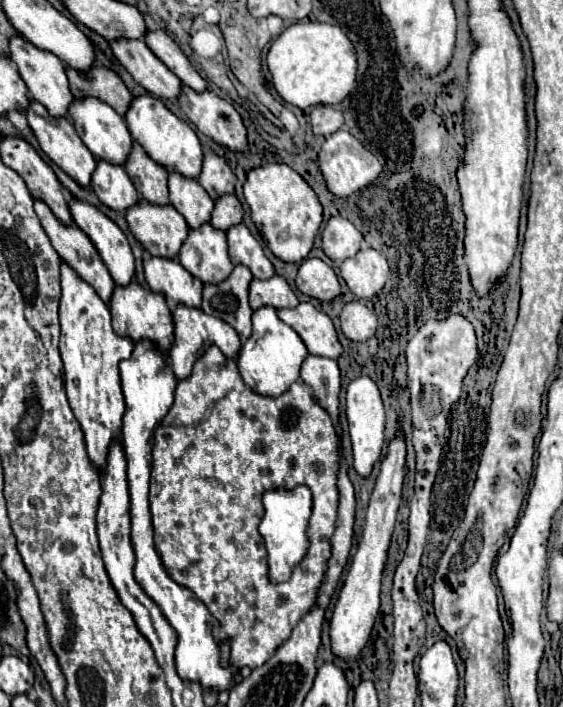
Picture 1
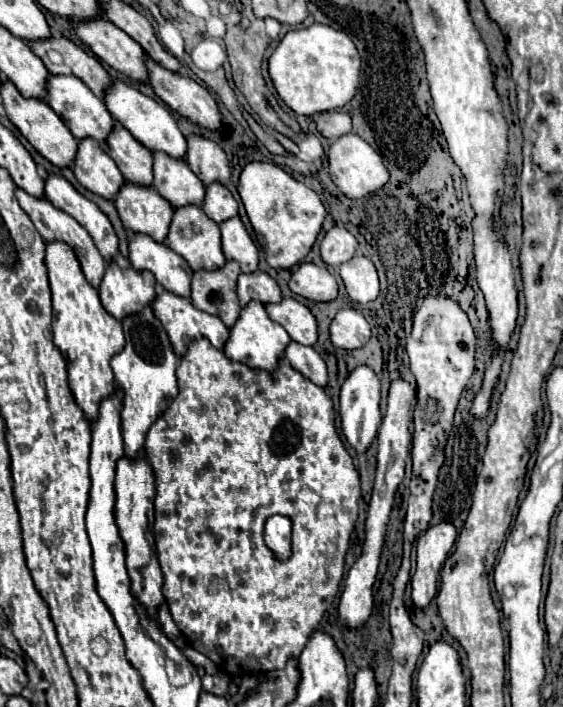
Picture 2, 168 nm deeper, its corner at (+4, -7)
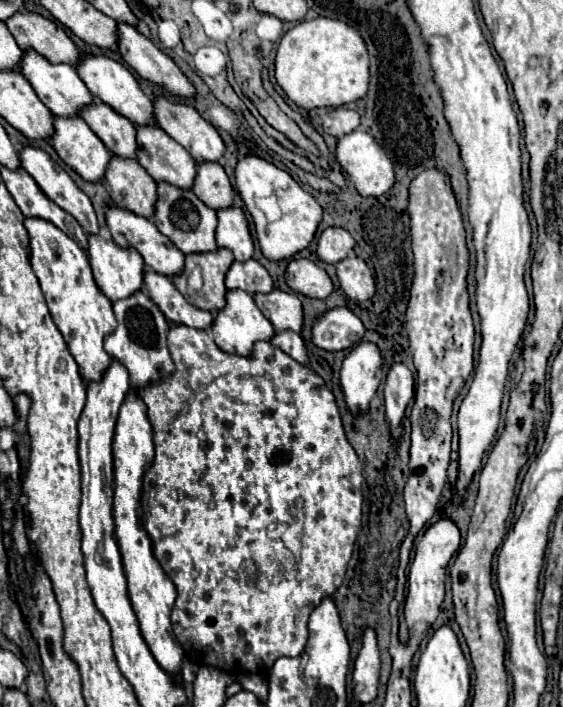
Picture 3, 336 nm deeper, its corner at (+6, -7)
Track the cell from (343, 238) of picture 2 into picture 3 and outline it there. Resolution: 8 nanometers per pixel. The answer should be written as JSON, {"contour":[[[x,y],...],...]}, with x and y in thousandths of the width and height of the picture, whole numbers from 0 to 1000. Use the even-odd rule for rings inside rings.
{"contour":[[[579,322],[565,339],[565,365],[579,373],[600,373],[618,362],[629,345],[611,322]]]}

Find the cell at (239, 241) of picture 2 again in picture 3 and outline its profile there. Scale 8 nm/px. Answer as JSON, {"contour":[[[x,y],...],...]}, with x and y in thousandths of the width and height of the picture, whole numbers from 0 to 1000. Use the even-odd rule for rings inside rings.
{"contour":[[[401,294],[387,300],[387,322],[384,322],[387,351],[412,354],[423,371],[440,371],[451,356],[451,342],[444,334],[444,322],[437,306],[426,294]]]}

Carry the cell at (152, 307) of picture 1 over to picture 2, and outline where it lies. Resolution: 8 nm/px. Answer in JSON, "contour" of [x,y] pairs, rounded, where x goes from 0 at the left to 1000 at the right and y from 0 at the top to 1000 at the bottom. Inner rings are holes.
{"contour":[[[199,365],[188,373],[188,385],[174,407],[181,433],[206,453],[217,453],[227,444],[249,441],[277,419],[274,399],[277,396],[266,382],[242,382],[234,376],[217,382],[206,365]]]}

